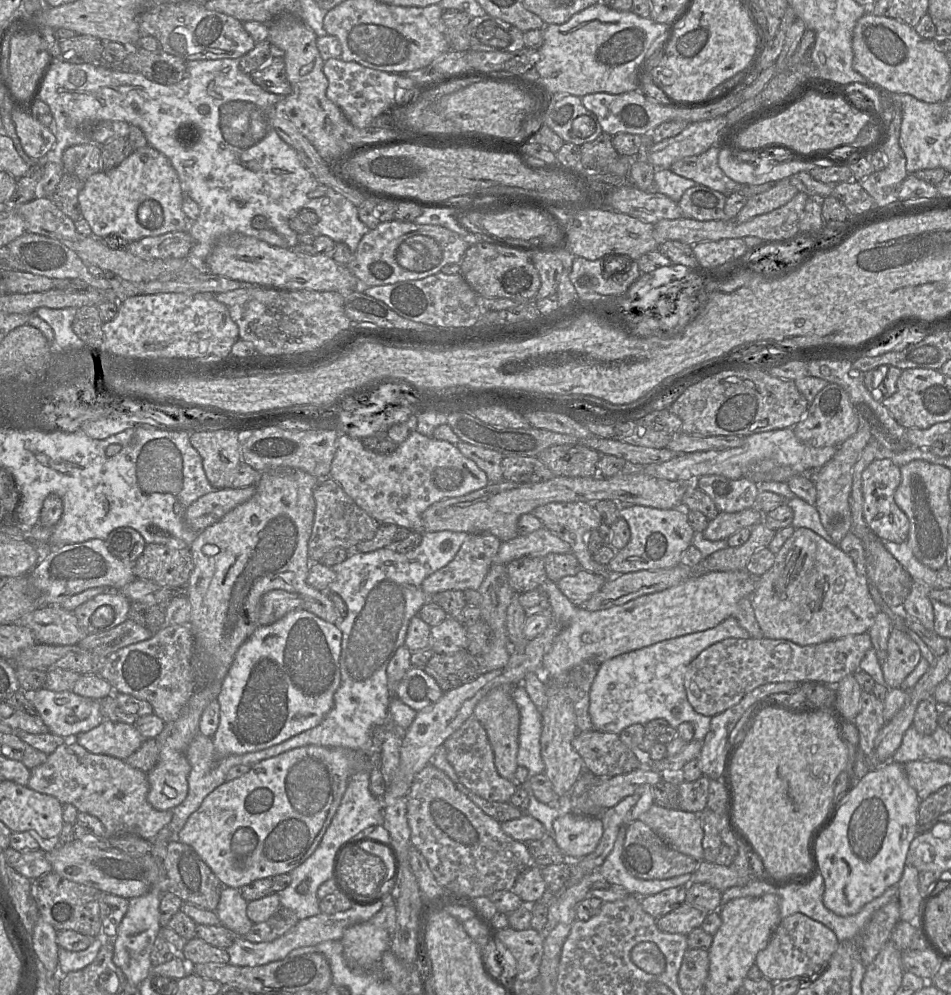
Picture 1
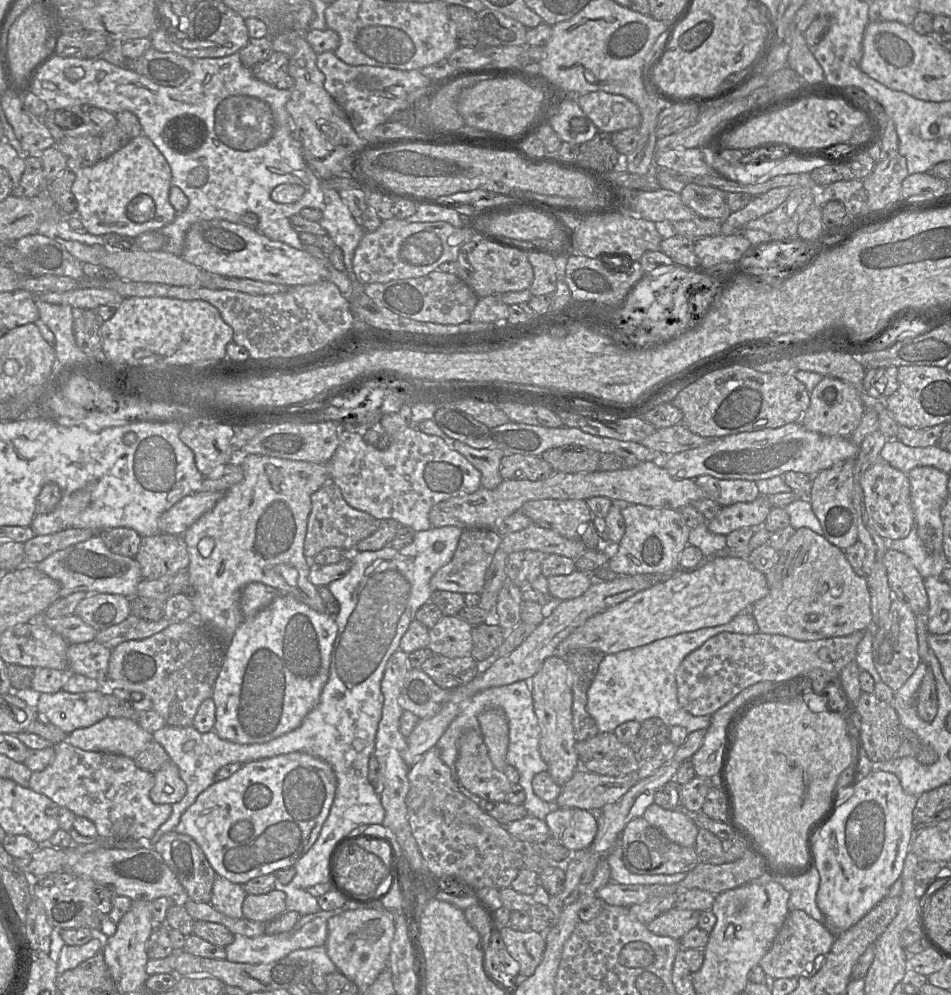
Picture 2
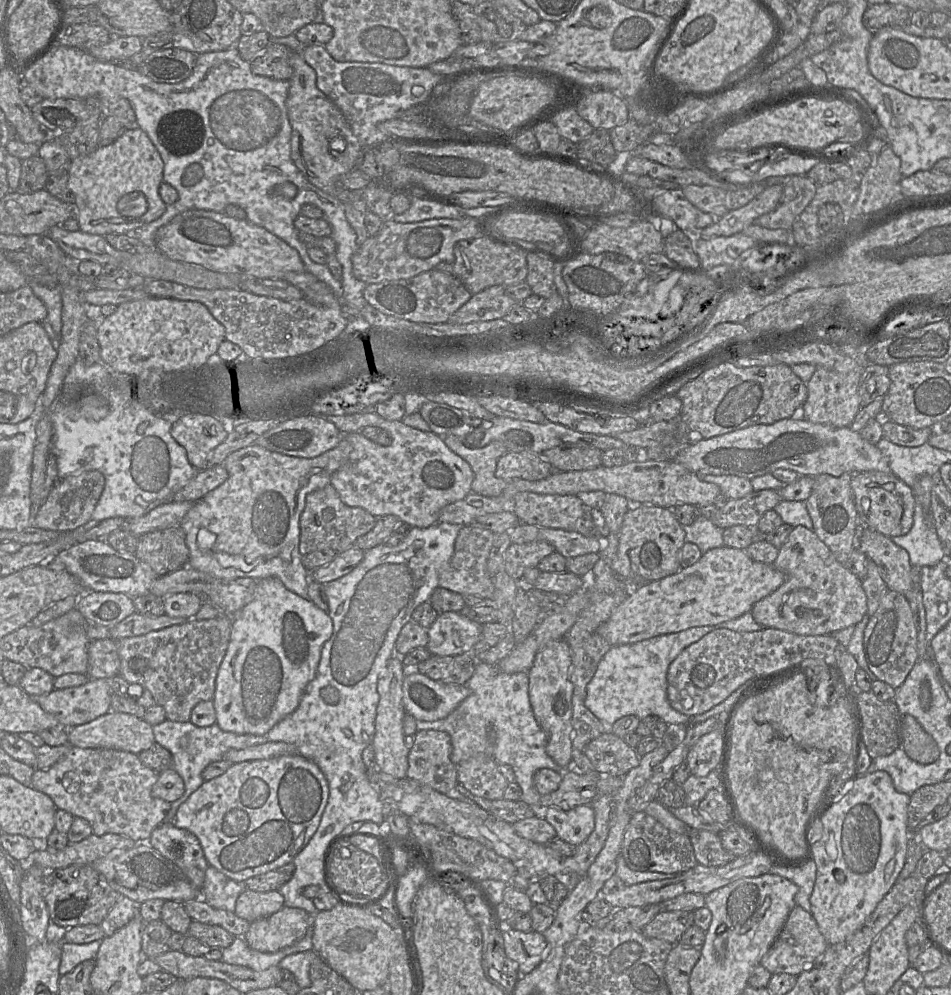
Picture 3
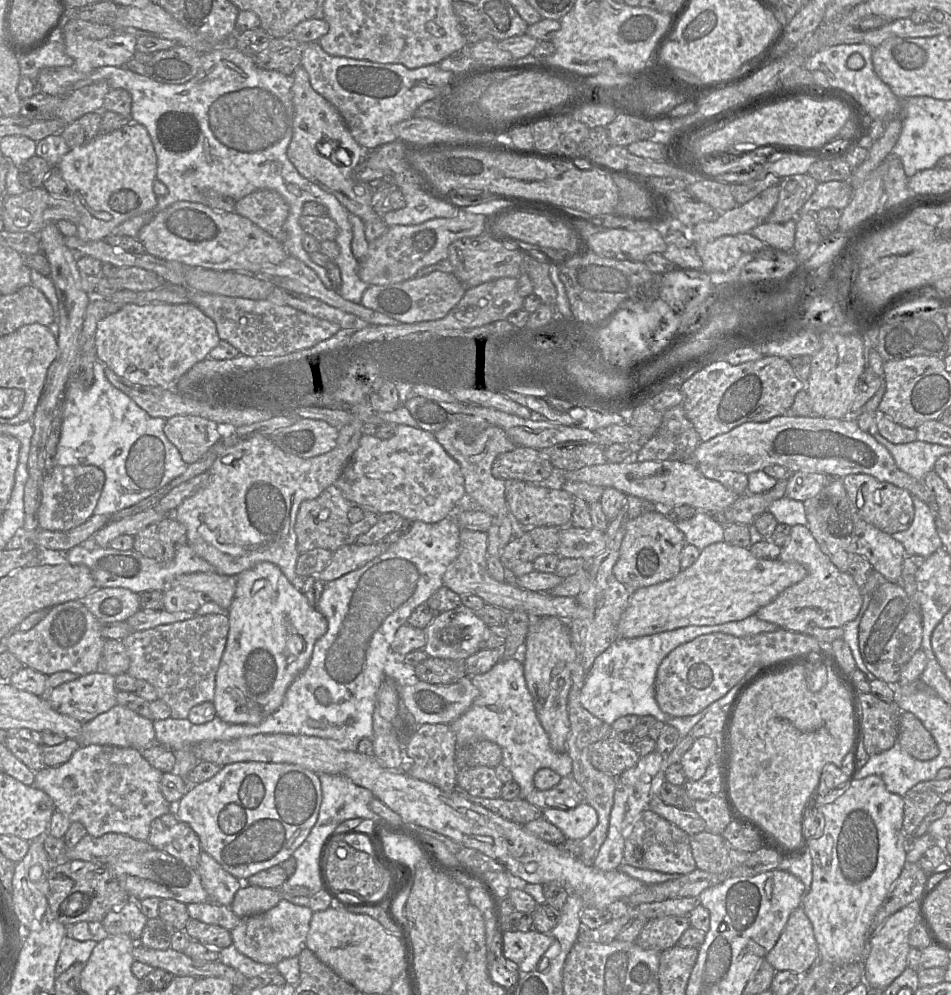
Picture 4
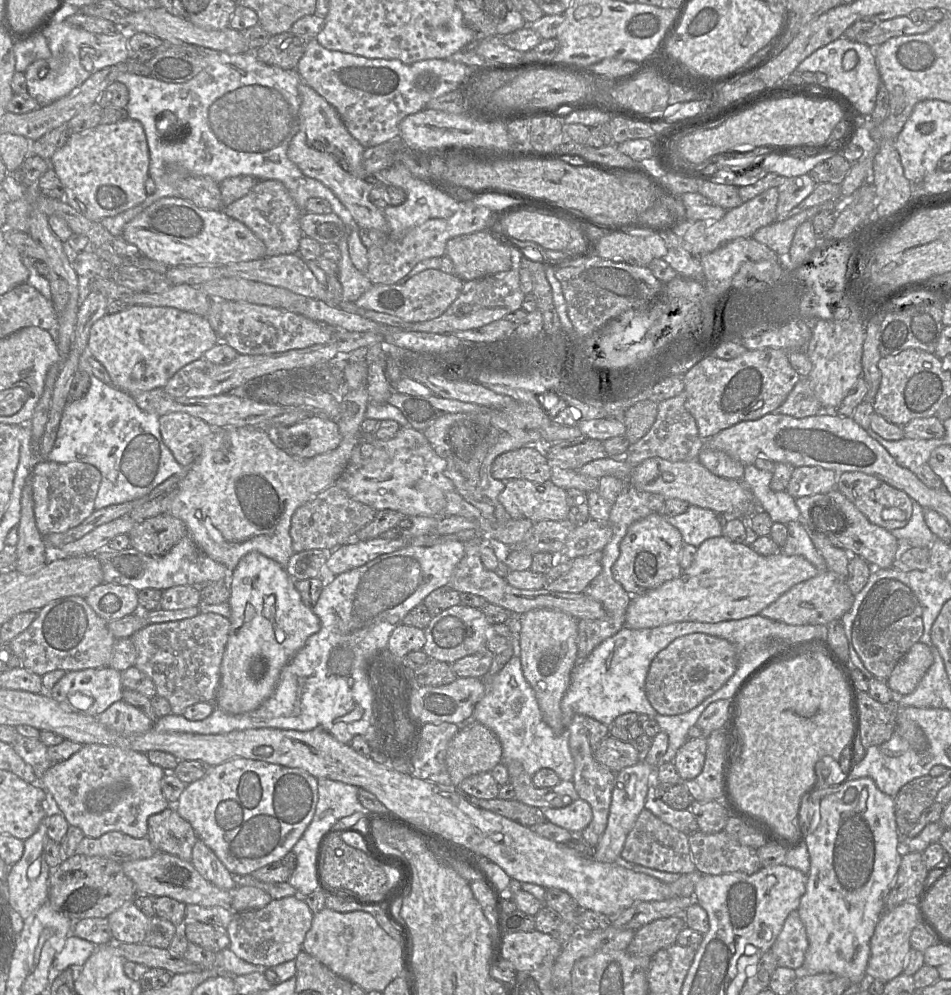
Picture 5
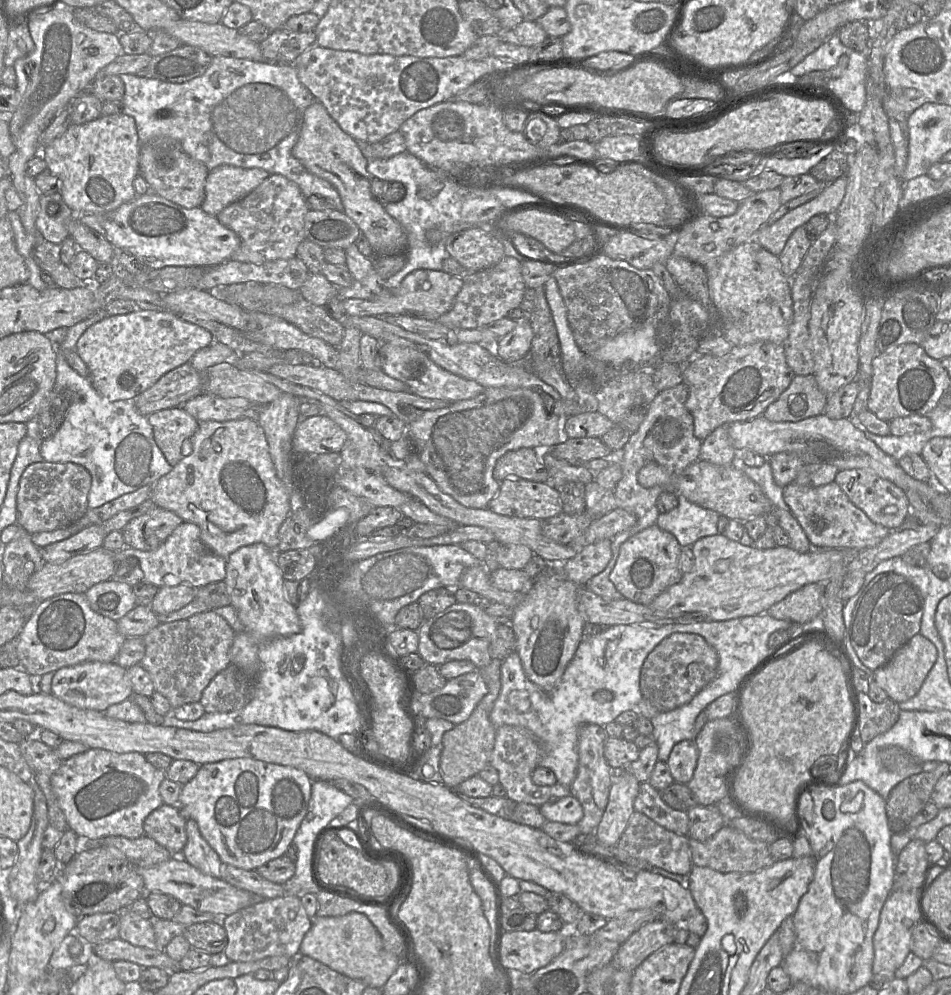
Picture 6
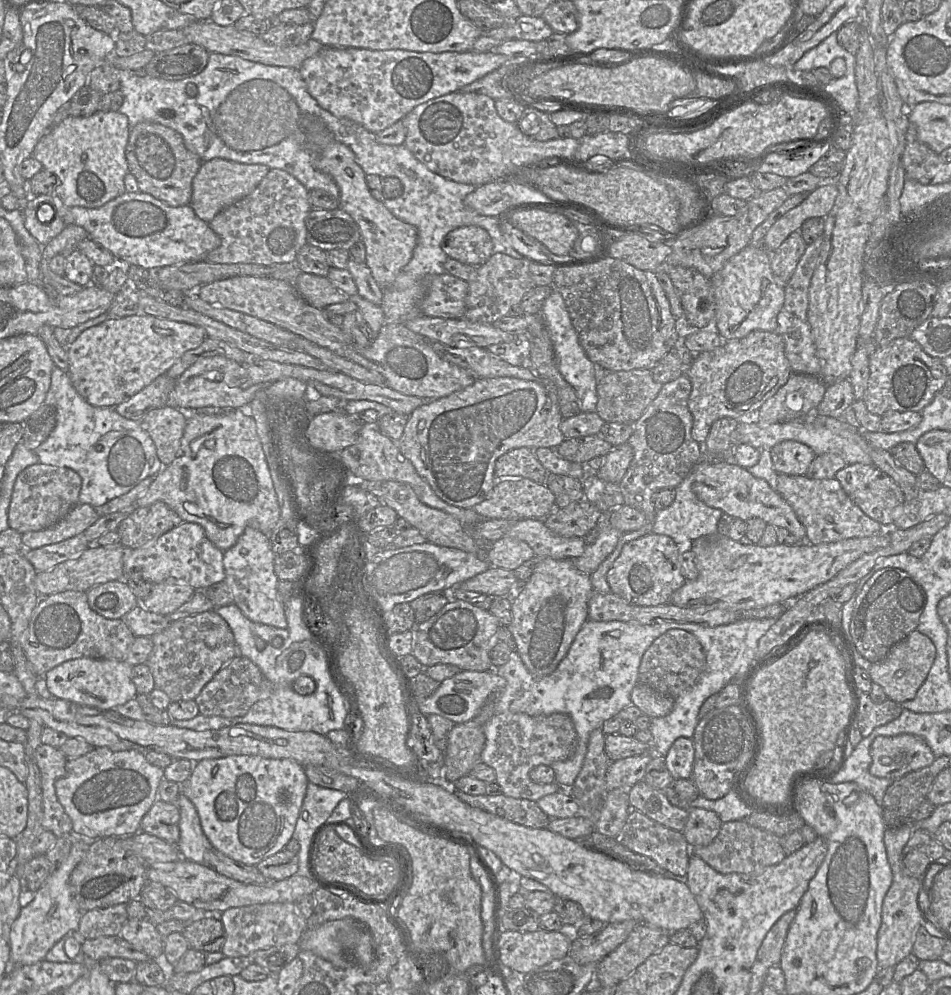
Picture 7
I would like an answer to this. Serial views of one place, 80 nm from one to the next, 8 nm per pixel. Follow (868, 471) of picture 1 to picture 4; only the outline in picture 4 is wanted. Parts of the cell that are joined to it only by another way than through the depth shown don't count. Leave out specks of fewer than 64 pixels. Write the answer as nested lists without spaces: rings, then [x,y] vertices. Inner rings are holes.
[[[850,474],[842,478],[848,497],[859,516],[887,534],[907,530],[914,518],[912,495],[906,489],[883,482],[868,474]]]

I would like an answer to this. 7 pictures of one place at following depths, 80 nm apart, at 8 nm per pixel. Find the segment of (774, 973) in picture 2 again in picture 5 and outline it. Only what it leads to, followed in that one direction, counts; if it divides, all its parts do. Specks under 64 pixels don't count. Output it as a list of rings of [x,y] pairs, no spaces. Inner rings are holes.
[[[797,910],[786,918],[783,928],[770,948],[778,967],[786,967],[801,972],[808,948],[806,929]]]

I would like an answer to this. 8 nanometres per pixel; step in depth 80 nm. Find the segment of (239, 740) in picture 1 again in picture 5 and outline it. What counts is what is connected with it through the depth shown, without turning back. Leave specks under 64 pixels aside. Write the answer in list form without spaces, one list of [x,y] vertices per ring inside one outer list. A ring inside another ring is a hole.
[[[256,551],[243,556],[230,572],[230,630],[220,667],[215,707],[230,714],[241,714],[259,707],[274,692],[283,667],[305,645],[308,637],[319,631],[320,620],[312,609],[303,603],[294,586],[295,581],[277,561]]]

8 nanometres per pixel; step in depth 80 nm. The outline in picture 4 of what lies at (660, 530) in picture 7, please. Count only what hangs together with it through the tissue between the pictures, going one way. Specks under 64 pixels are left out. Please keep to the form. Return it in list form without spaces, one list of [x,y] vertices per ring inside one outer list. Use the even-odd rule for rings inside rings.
[[[698,510],[692,518],[675,523],[685,535],[686,543],[694,545],[700,551],[713,543],[724,541],[725,525],[708,512]]]

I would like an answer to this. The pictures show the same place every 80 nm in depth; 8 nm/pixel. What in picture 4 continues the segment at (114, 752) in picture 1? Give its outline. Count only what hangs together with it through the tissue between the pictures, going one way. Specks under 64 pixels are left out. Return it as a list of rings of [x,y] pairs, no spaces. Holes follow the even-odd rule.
[[[116,704],[83,723],[75,740],[80,746],[97,744],[143,750],[155,743],[153,721]]]

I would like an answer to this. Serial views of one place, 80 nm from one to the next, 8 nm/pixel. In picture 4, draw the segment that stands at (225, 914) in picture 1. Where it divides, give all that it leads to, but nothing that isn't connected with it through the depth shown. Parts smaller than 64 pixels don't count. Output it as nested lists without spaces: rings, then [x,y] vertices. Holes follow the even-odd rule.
[[[202,851],[196,869],[209,901],[230,907],[243,882],[222,868],[208,853]]]

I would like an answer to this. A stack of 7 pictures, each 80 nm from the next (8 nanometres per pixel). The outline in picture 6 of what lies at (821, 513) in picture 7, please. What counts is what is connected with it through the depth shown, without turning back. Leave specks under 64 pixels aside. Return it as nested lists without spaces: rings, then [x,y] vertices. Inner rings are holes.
[[[835,481],[818,487],[792,482],[783,488],[783,497],[814,549],[842,549],[856,553],[878,545],[890,533],[890,529],[874,523],[855,506]]]

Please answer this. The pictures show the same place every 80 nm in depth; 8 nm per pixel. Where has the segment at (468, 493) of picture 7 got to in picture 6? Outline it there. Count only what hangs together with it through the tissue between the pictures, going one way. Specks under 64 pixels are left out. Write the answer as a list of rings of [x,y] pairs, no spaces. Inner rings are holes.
[[[490,387],[475,398],[451,403],[445,408],[426,411],[418,420],[406,425],[406,435],[425,465],[426,473],[442,492],[460,504],[487,509],[498,494],[500,482],[493,477],[497,460],[508,451],[520,448],[551,449],[569,439],[562,435],[562,419],[549,413],[542,395],[530,388]]]

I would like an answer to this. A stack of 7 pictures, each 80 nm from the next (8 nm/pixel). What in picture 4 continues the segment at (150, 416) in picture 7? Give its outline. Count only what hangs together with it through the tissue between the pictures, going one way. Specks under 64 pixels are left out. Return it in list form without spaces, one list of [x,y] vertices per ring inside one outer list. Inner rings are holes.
[[[193,415],[167,419],[163,431],[188,465],[198,461],[223,438],[216,422]]]

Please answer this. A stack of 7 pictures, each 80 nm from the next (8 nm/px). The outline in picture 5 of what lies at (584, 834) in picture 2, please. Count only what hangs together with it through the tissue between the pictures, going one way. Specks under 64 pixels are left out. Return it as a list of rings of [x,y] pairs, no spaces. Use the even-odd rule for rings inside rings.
[[[577,799],[561,808],[541,808],[547,821],[567,829],[573,834],[580,834],[592,820],[592,809],[582,799]]]

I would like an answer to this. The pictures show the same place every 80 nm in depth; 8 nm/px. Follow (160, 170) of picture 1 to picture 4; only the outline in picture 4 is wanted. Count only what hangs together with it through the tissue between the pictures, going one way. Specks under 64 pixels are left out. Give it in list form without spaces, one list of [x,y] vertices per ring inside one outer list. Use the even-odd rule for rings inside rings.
[[[137,122],[107,134],[99,133],[88,144],[70,149],[57,167],[80,213],[76,236],[82,241],[105,239],[119,224],[157,205],[153,191],[157,156],[146,128]]]

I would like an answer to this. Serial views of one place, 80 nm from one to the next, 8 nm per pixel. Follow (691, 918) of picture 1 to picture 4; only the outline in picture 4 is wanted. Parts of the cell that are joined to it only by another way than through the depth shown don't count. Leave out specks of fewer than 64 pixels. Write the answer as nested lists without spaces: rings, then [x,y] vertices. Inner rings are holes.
[[[666,916],[648,920],[635,943],[643,949],[667,950],[678,944],[681,935],[690,928],[687,916]]]

